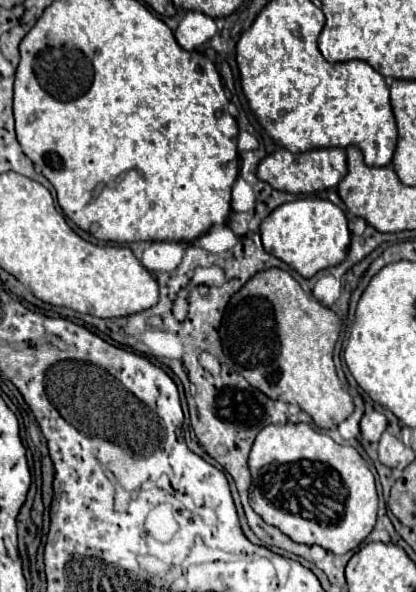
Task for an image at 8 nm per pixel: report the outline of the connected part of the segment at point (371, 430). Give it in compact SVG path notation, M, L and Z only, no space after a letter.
M371 410L371 412L363 414L363 418L361 418L361 436L367 442L379 442L385 428L387 428L387 418L381 412Z

